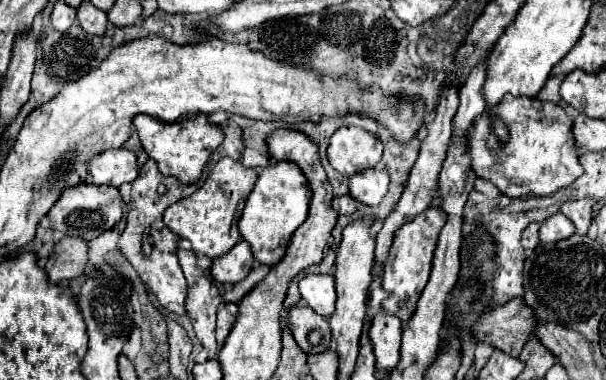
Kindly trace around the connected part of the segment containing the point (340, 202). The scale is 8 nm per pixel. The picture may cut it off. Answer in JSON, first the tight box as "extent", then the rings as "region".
{"extent":[331,195,357,215],"region":[[[343,195],[343,197],[335,197],[331,207],[333,207],[339,215],[351,215],[351,213],[355,213],[357,203],[355,203],[349,195]]]}

